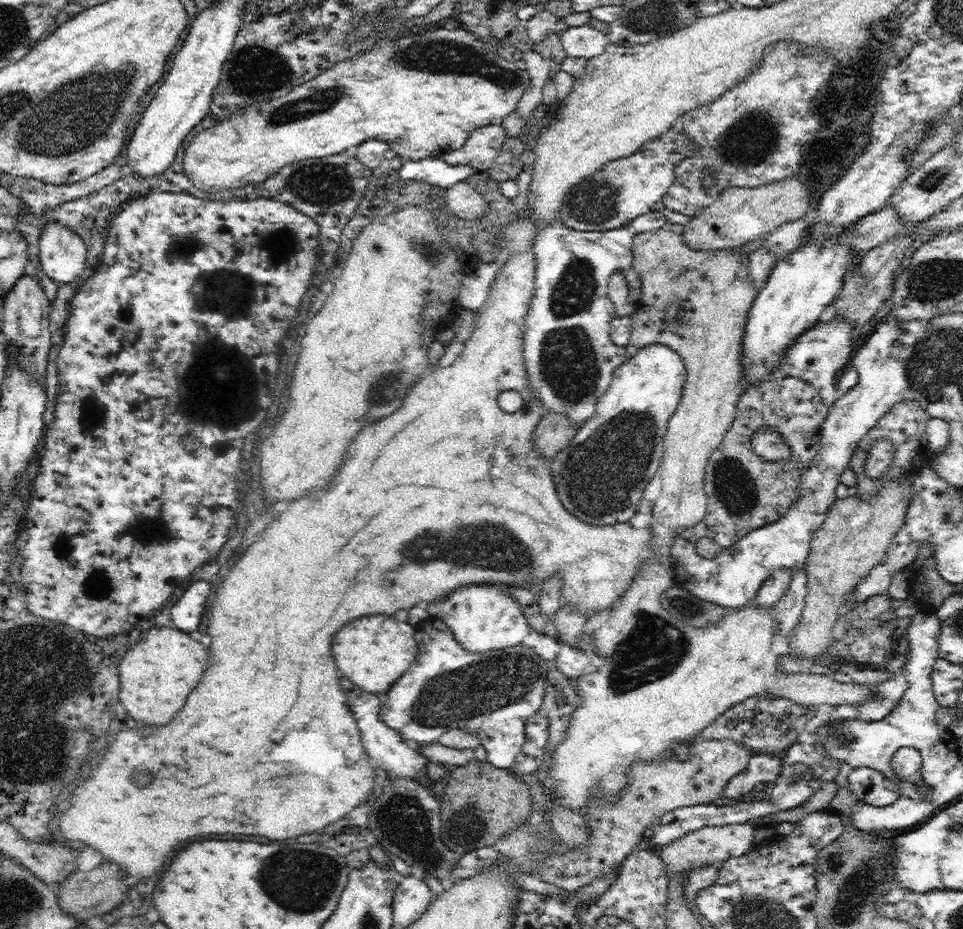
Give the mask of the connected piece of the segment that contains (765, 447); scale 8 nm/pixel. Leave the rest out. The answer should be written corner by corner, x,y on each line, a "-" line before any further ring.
760,427
752,436
752,451
766,462
784,462
791,459
792,445
787,444
782,436
779,436
770,427

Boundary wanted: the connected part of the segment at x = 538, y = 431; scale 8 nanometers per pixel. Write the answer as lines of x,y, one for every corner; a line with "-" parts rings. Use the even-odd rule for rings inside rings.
550,411
540,419
540,424
535,426
534,444
538,452
552,460
560,450
569,446
572,438
577,434
574,423
568,419
568,415

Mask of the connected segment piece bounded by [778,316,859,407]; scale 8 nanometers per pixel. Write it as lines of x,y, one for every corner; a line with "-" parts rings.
842,316
831,322
818,322
811,330
804,332
796,340
796,343
793,343
792,347
786,349
778,372
810,383
821,394
822,400
827,406
832,406
838,397
835,385
838,382
838,375
844,366
851,361
852,354
859,344
852,337
854,334
852,328
854,328
852,323

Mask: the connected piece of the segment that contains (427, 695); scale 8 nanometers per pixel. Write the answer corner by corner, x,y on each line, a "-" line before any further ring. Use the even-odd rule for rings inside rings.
429,615
416,626
417,655
410,668
387,690
381,718
415,746
439,742
440,736
452,728
463,729
480,737
487,750
487,760
495,767
514,764
525,741
528,718
539,712
545,695
548,665
534,649
520,643
502,650
472,652
464,650
454,638
451,628
435,615

